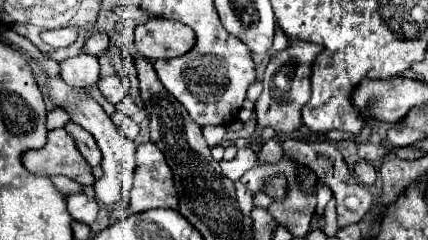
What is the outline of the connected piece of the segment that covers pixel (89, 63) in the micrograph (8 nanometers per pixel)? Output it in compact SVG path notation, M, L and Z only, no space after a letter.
M86 53L60 61L60 77L72 87L90 87L100 79L98 59Z

